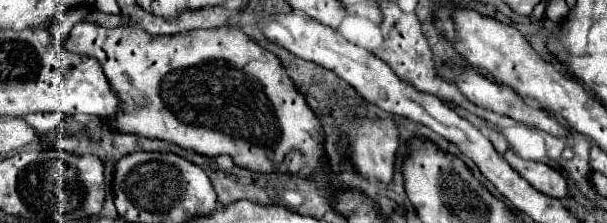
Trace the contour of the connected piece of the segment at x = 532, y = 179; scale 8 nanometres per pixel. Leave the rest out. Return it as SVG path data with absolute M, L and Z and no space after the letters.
M507 149L507 153L503 157L537 191L541 191L541 193L545 193L549 197L557 197L557 199L563 199L563 197L569 195L565 177L559 171L555 171L553 167L549 167L545 163L525 161L519 155L515 155L511 149Z

